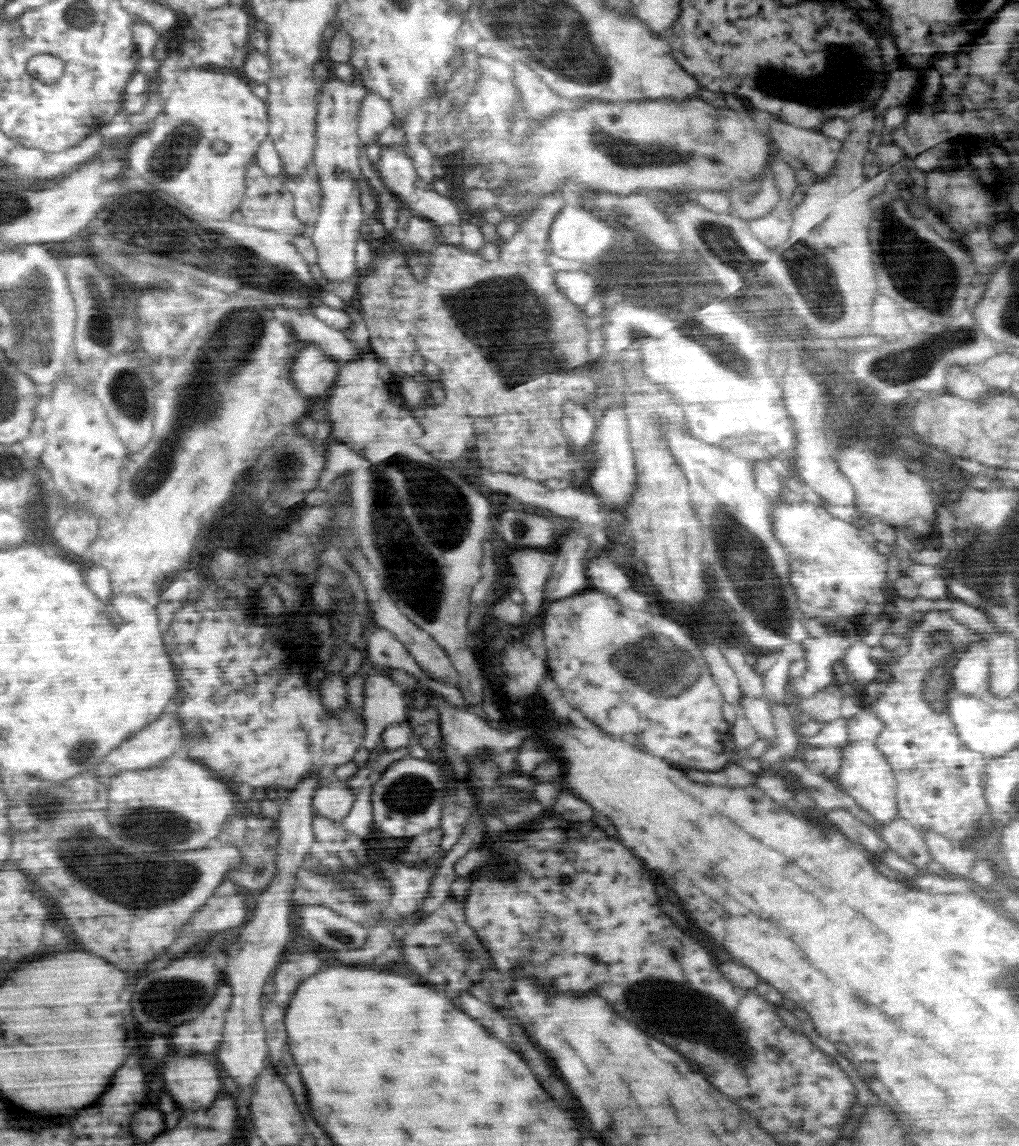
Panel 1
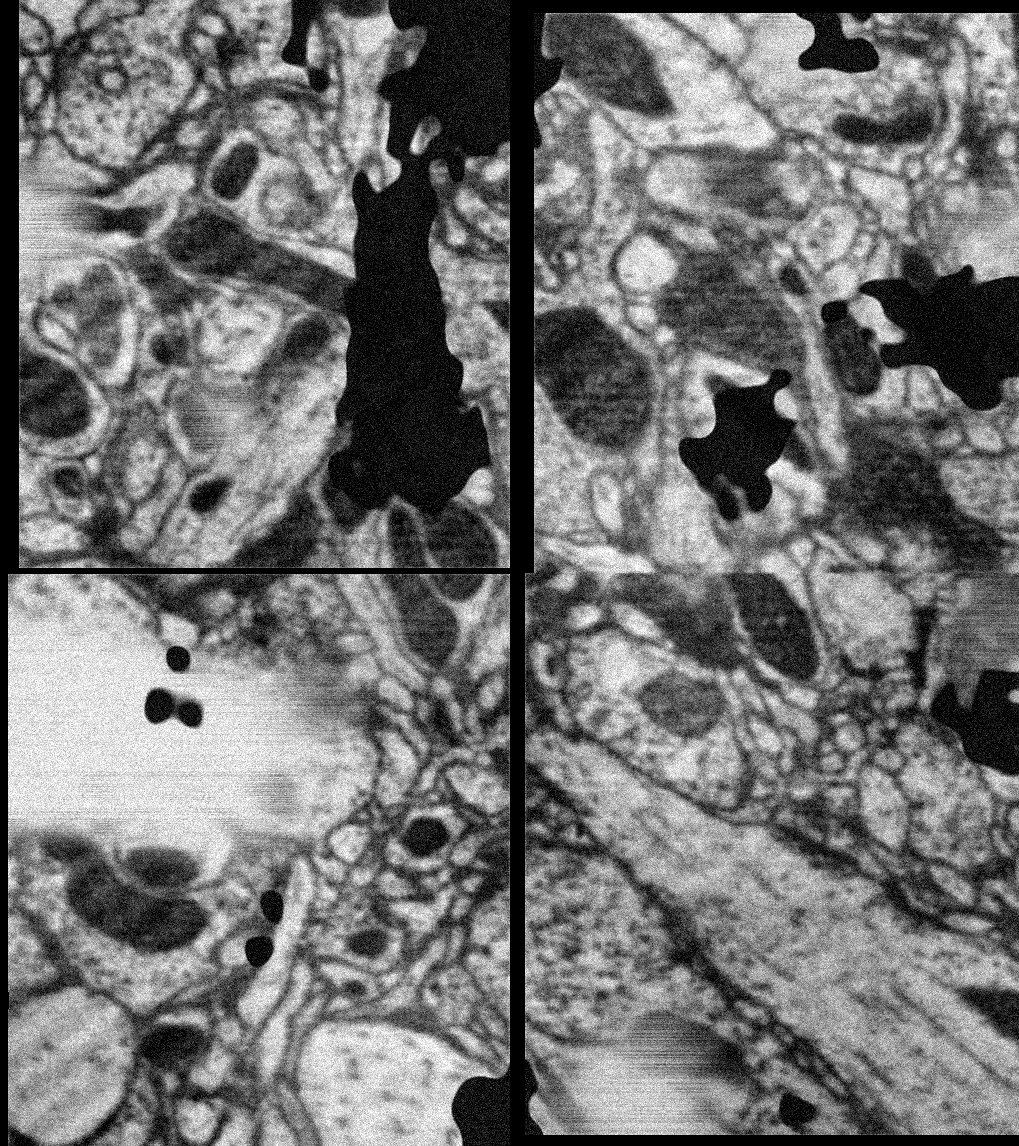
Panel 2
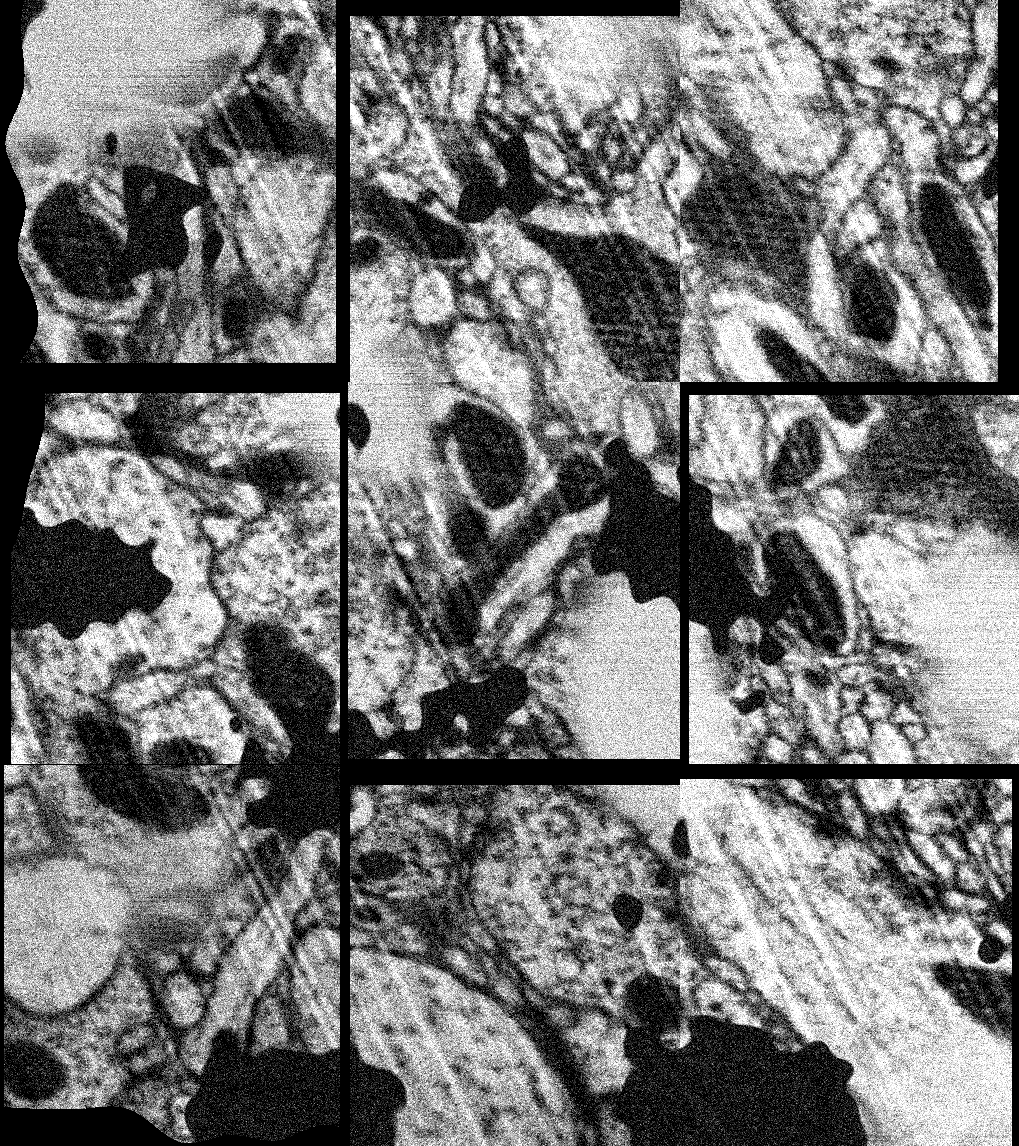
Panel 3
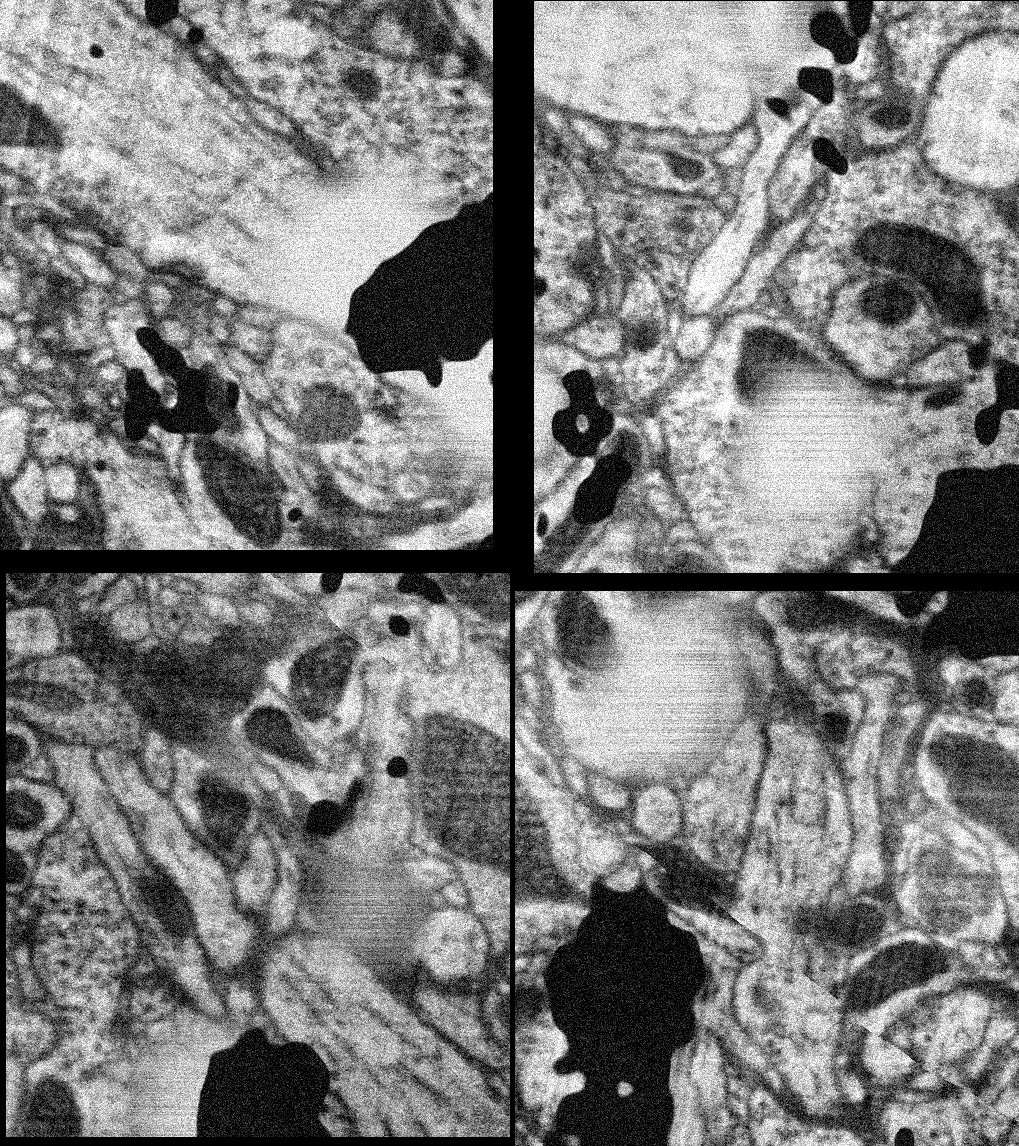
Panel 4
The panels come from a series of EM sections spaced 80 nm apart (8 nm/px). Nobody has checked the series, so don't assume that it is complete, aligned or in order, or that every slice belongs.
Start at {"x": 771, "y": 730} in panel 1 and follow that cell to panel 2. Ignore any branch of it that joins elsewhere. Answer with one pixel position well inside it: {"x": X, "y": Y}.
{"x": 766, "y": 738}

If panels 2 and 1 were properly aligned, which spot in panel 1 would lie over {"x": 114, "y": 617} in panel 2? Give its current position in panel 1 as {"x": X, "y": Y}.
{"x": 64, "y": 600}

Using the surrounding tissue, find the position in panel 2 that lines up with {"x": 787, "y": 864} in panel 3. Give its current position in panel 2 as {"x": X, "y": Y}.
{"x": 799, "y": 900}

